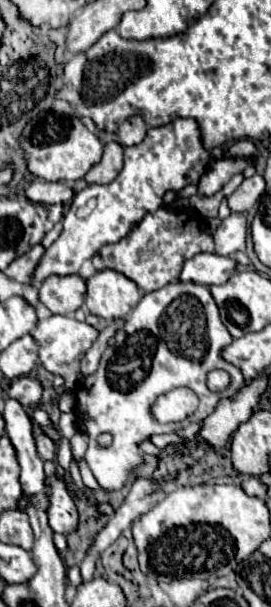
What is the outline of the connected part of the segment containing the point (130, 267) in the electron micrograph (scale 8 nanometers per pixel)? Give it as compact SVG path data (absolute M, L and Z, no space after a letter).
M159 207L155 215L145 215L139 227L123 237L119 243L101 247L93 259L93 265L97 271L113 269L117 273L123 273L125 277L135 281L143 293L161 289L167 283L179 279L179 271L187 259L197 253L213 251L213 237L207 233L205 225L207 221L203 219L201 223L193 209Z

